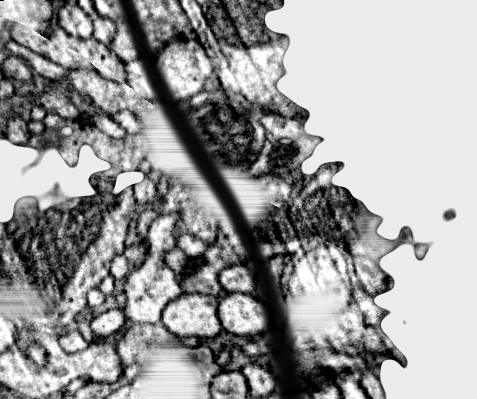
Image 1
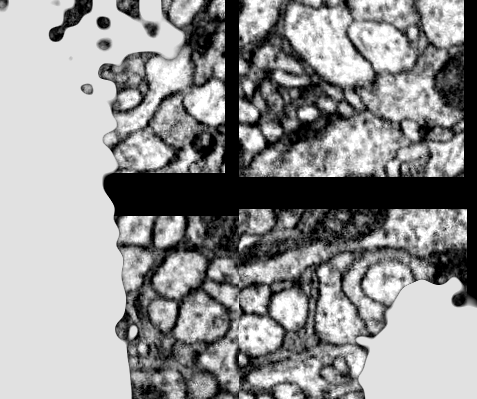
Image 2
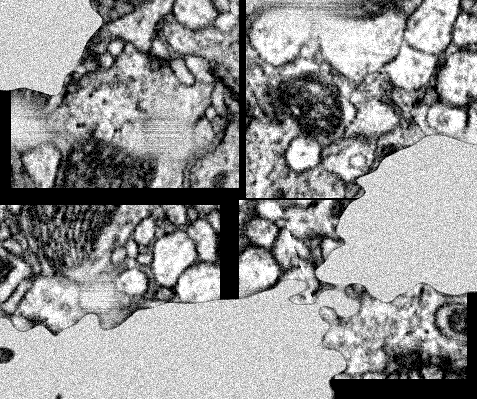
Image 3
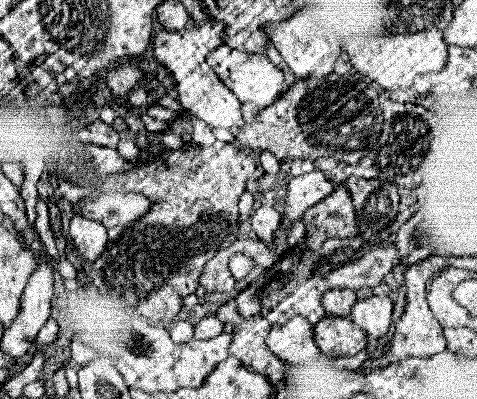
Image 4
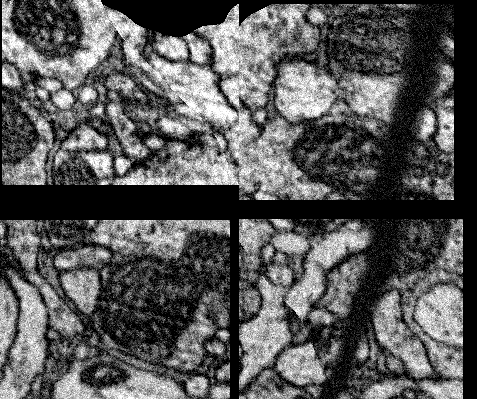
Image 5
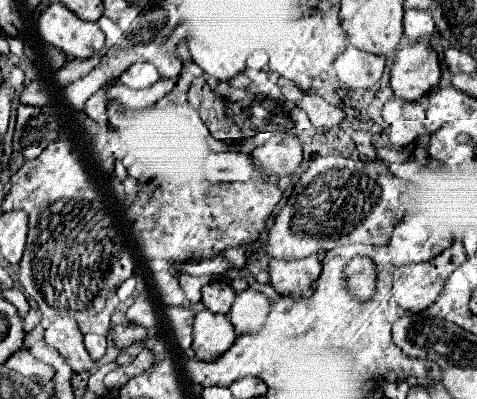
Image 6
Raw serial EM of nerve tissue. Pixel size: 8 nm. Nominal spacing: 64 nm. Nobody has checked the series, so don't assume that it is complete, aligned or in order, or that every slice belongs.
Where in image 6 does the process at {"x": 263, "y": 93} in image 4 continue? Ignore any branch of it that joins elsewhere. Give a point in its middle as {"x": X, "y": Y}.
{"x": 140, "y": 76}

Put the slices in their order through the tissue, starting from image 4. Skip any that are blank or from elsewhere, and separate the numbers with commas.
4, 2, 5, 1, 3, 6

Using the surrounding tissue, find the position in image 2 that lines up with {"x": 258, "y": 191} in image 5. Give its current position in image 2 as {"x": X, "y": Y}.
{"x": 401, "y": 116}

